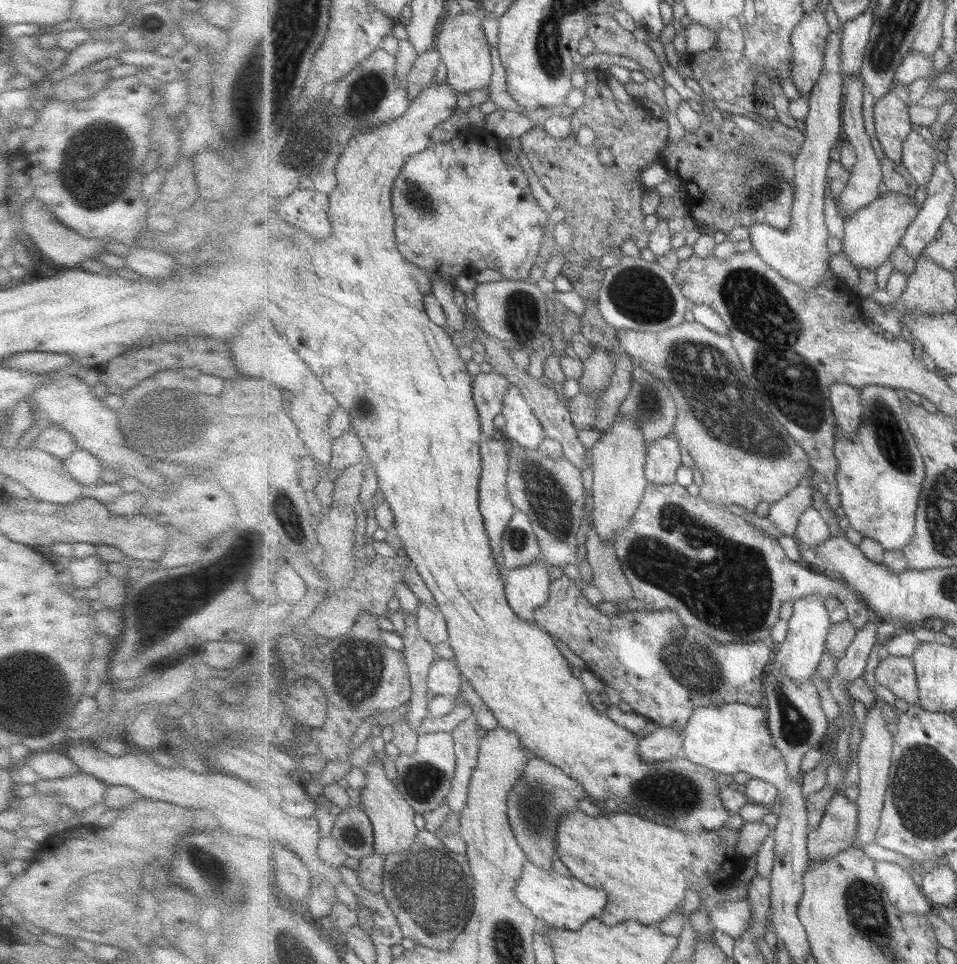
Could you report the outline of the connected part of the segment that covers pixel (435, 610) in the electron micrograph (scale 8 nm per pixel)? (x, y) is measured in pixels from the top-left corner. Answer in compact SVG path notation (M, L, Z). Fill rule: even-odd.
M418 603L415 610L423 636L433 645L446 644L449 640L448 622L440 608Z

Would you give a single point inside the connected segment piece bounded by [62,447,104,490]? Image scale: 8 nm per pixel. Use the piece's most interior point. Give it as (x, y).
(84, 467)

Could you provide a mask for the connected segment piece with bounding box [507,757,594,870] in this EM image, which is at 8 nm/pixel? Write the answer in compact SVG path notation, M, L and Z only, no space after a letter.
M540 757L529 758L526 774L510 792L507 814L519 844L535 866L543 867L545 870L552 869L554 858L557 857L557 829L561 822L561 814L577 810L577 802L583 799L594 802L580 782Z

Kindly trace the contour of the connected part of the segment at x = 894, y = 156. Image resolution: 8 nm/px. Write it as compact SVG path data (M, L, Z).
M894 91L875 100L873 119L876 138L884 154L894 161L901 161L904 142L913 130L910 104L901 100Z

